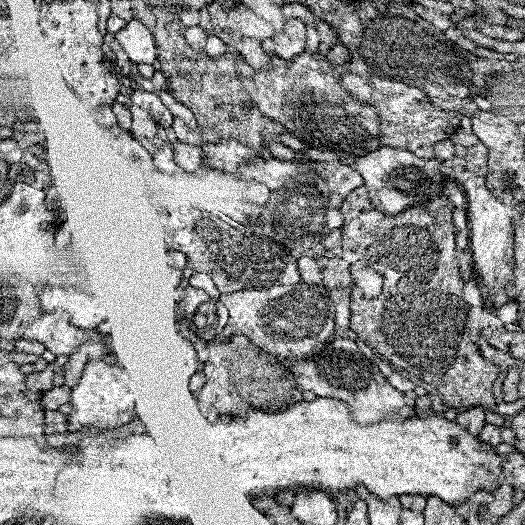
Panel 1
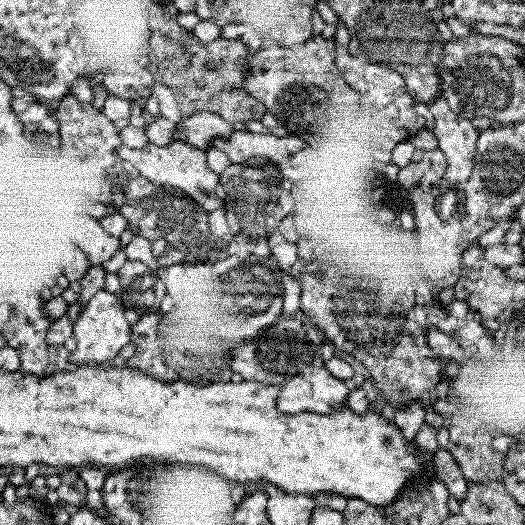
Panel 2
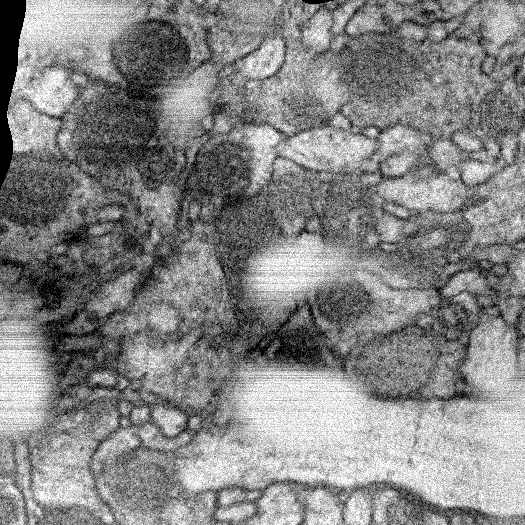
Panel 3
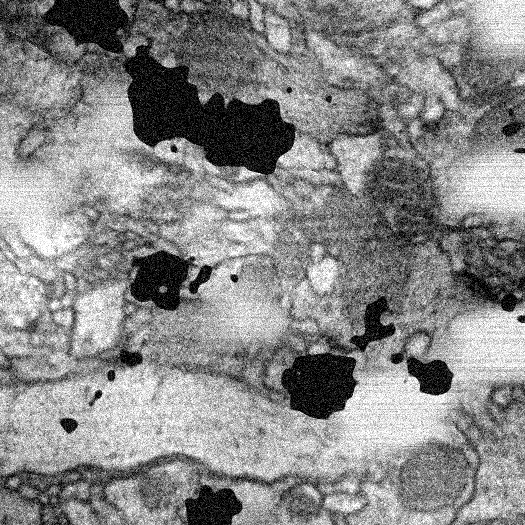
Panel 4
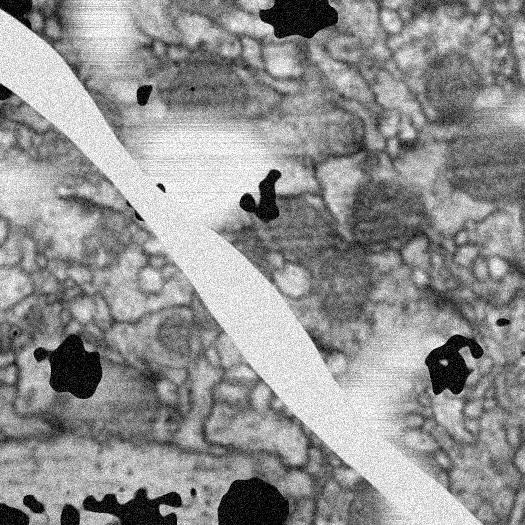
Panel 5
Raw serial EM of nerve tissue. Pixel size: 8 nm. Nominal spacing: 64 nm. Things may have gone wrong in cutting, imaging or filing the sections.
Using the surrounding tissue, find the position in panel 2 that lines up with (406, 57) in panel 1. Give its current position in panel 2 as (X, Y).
(396, 39)

